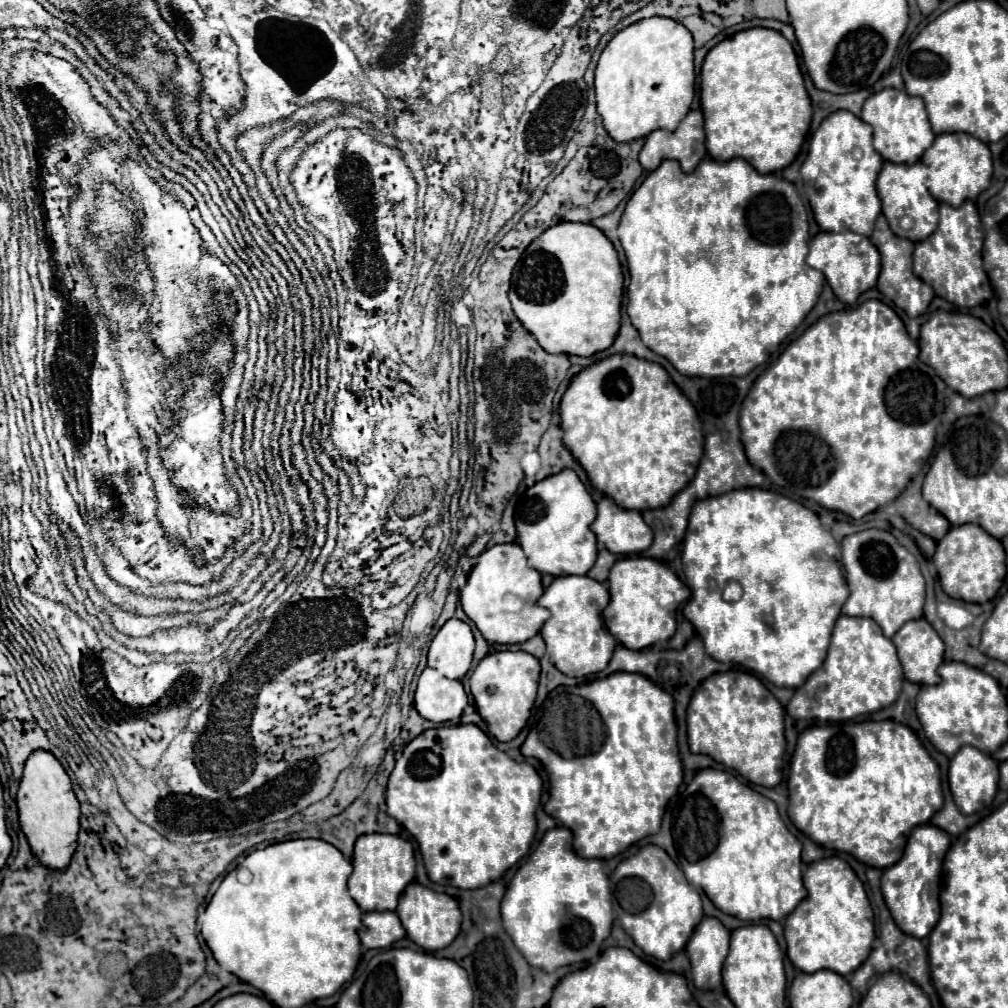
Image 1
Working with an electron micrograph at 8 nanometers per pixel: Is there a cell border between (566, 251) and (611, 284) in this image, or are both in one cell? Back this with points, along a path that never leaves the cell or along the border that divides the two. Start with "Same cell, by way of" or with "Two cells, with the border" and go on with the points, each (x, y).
Same cell, by way of (591, 265)

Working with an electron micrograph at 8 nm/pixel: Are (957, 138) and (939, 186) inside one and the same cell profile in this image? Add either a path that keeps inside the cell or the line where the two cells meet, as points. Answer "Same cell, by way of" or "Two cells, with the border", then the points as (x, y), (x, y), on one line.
Same cell, by way of (953, 158)

